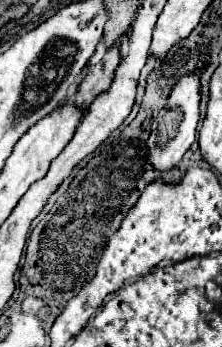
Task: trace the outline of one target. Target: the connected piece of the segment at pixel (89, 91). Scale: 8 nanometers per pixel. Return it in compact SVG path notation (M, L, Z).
M124 35L118 37L108 47L108 51L106 51L106 55L104 55L104 59L100 63L88 67L88 75L84 77L84 81L80 83L78 93L76 93L76 101L84 103L84 109L88 109L88 105L92 103L92 99L98 93L108 89L108 83L110 83L110 79L114 75L114 69L120 63L120 43L122 43L122 39L124 39Z

